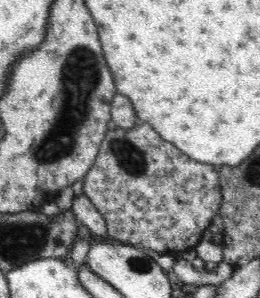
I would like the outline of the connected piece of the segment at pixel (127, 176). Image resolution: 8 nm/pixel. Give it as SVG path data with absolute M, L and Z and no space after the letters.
M144 121L137 122L131 129L118 128L108 132L97 152L94 166L84 179L83 192L105 217L107 237L111 236L121 244L141 245L159 254L172 256L189 250L194 252L211 220L219 213L219 206L222 206L222 188L217 170L207 163L201 164L189 158Z

